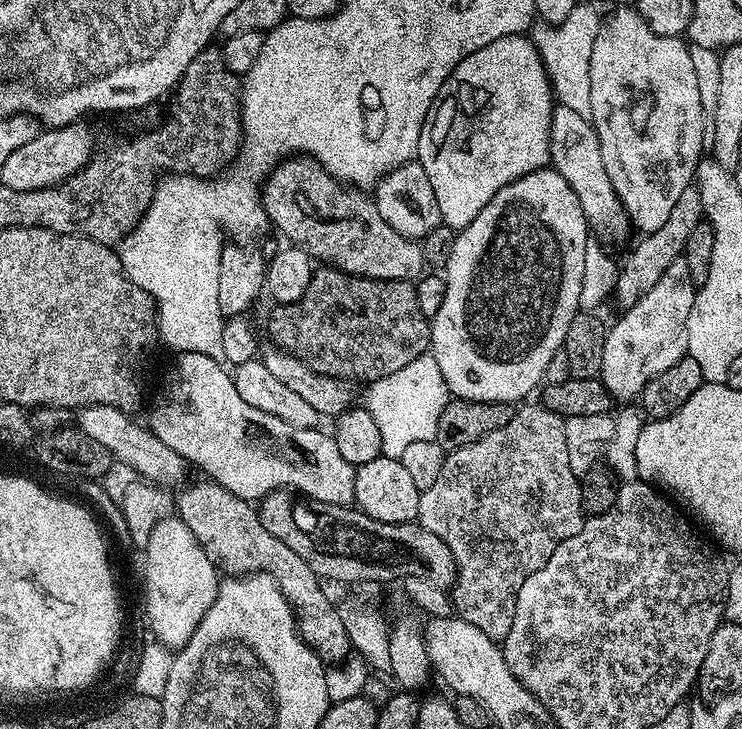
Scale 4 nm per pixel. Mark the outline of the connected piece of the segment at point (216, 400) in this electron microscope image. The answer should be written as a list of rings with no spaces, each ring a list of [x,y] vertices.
[[[193,352],[183,353],[179,359],[168,385],[153,402],[146,419],[147,427],[162,438],[170,450],[179,454],[193,469],[201,468],[207,479],[249,502],[259,502],[271,492],[291,490],[327,504],[348,506],[353,503],[355,467],[338,454],[336,441],[327,431],[320,432],[319,427],[290,426],[290,422],[282,422],[282,418],[274,418],[274,414],[250,406],[250,402],[245,402],[242,394],[238,394],[232,381],[233,373],[226,370],[220,360]]]

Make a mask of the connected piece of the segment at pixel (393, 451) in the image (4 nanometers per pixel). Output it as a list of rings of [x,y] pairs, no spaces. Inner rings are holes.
[[[431,354],[414,358],[402,370],[394,370],[381,380],[373,380],[367,385],[367,412],[374,420],[380,435],[380,451],[385,456],[399,457],[406,446],[413,442],[435,440],[438,430],[438,414],[450,399],[448,388],[444,385],[438,364]]]

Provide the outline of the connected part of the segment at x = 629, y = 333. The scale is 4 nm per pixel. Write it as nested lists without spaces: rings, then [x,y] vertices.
[[[684,259],[675,260],[652,289],[642,294],[634,306],[623,309],[624,317],[612,329],[607,329],[598,379],[613,401],[635,401],[650,378],[662,374],[662,370],[670,370],[674,362],[688,355],[687,318],[696,291]]]

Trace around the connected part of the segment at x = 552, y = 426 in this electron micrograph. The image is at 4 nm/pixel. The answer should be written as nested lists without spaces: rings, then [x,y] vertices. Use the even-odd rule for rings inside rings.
[[[541,406],[519,408],[513,411],[506,426],[445,455],[442,474],[438,474],[434,486],[420,493],[415,519],[415,523],[421,524],[430,534],[442,538],[454,558],[456,582],[450,589],[450,599],[455,615],[470,622],[470,626],[478,626],[482,634],[497,642],[510,634],[516,595],[522,582],[548,561],[562,541],[578,534],[586,519],[579,491],[532,492],[531,486],[524,484],[523,476],[528,471],[540,476],[560,476],[569,471],[569,466],[565,419]]]

